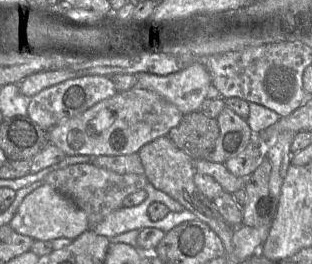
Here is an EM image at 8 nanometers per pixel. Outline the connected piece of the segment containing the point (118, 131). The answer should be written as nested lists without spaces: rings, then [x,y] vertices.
[[[138,87],[117,92],[86,111],[60,121],[50,129],[51,144],[67,156],[113,156],[138,153],[140,148],[177,126],[183,114],[157,93]]]

